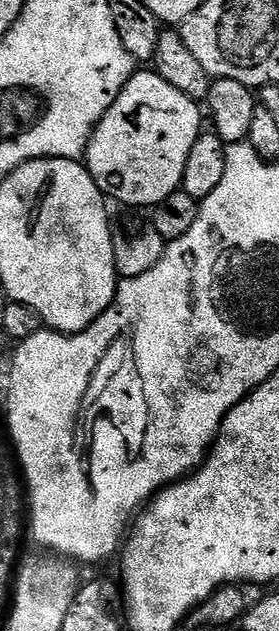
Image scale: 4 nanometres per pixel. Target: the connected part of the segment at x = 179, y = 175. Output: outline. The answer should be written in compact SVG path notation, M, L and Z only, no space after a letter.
M153 69L135 70L124 85L120 97L116 97L108 113L104 113L104 117L96 125L90 144L86 147L84 156L86 168L90 170L90 176L94 178L107 200L114 202L115 199L126 207L153 209L173 191L181 188L188 153L192 153L192 145L196 145L198 136L204 131L202 119L204 123L203 108L195 100L180 93L180 89L168 85L164 77L157 75Z

